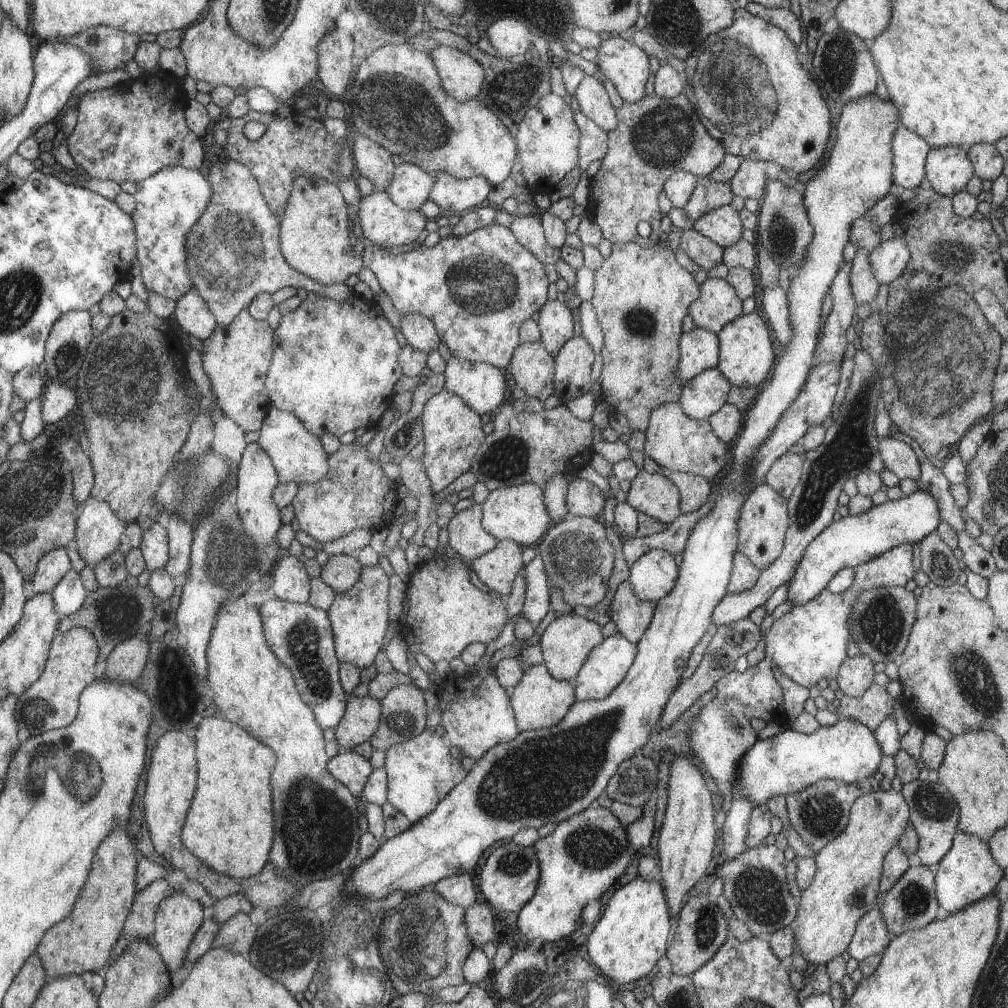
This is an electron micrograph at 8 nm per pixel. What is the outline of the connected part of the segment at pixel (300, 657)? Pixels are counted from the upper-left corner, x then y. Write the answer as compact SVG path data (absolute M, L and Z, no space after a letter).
M279 599L264 602L264 604L259 607L260 612L262 607L264 608L264 629L267 641L270 643L270 648L273 650L275 656L279 658L279 661L282 661L283 664L292 672L298 693L300 694L302 701L306 702L306 704L314 710L315 720L318 722L320 728L328 729L328 734L330 734L331 731L339 726L340 720L343 719L343 716L346 714L347 700L349 696L346 690L343 689L342 682L339 680L340 661L339 658L336 657L336 652L334 652L335 638L332 638L333 629L331 628L331 620L328 617L327 612L323 609L316 609L314 606L307 603L292 603Z

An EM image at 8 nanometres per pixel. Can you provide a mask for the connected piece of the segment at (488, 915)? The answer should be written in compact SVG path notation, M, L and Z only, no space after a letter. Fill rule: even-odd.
M475 903L466 908L466 924L471 941L475 947L483 947L486 943L496 941L494 929L494 910L490 905Z

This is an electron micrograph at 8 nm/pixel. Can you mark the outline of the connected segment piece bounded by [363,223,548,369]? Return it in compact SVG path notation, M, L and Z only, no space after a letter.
M497 223L477 229L475 232L462 237L442 238L441 241L434 248L427 248L425 245L419 246L416 250L410 250L406 254L390 254L384 247L380 247L374 243L373 246L368 246L363 251L364 267L369 268L378 279L382 291L387 293L392 301L396 311L402 316L407 313L422 313L424 317L432 320L435 324L436 330L439 332L441 342L444 342L453 357L458 357L459 360L471 361L476 363L487 363L494 365L495 368L504 368L511 363L515 352L518 350L518 342L521 342L521 328L523 324L532 317L532 314L542 309L542 304L546 302L546 292L548 292L548 278L544 272L544 264L530 253L526 248L519 244L518 238L511 232L509 228L500 226Z

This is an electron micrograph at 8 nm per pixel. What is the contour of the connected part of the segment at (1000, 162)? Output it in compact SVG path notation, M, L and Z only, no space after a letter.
M977 143L967 153L973 165L973 174L983 180L994 183L1002 174L1005 159L996 151L994 145Z

